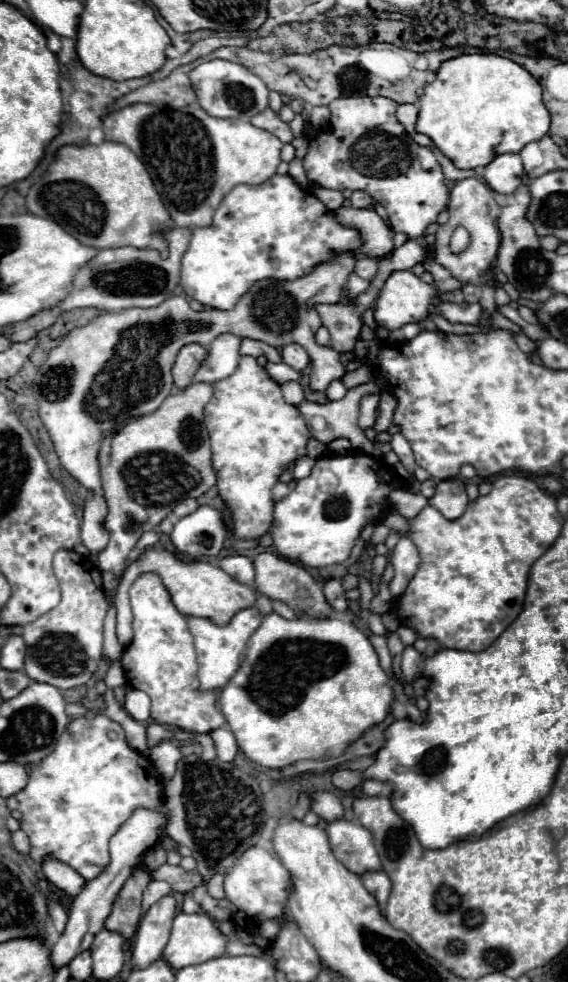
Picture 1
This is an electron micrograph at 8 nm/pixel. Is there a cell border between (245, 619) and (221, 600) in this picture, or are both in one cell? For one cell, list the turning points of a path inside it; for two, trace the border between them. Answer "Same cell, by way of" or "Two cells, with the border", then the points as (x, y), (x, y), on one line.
Two cells, with the border (186, 617), (208, 618), (208, 620), (212, 620), (216, 624), (224, 625), (230, 622), (236, 612), (255, 606)

